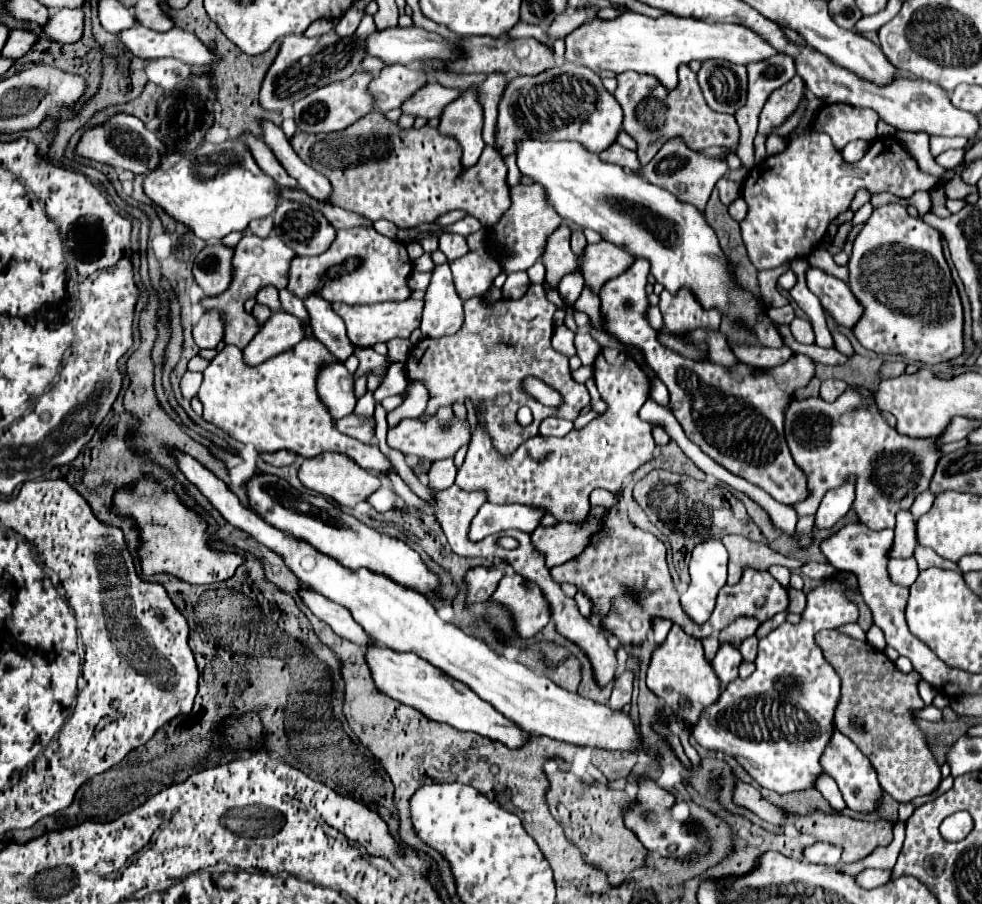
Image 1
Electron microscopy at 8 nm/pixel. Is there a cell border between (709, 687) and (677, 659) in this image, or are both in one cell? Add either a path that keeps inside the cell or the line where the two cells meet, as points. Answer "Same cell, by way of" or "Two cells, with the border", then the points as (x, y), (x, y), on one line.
Same cell, by way of (694, 672)

